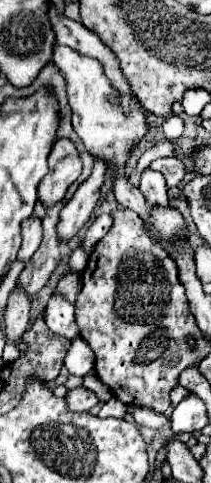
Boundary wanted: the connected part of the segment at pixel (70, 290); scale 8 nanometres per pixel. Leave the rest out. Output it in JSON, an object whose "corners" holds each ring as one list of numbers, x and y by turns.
{"corners":[[66,272,66,274,60,278,58,286,56,286,56,290,62,292,64,296,68,296,70,302,76,300,80,288,82,288,82,282,80,282,80,274,78,274,78,272]]}

